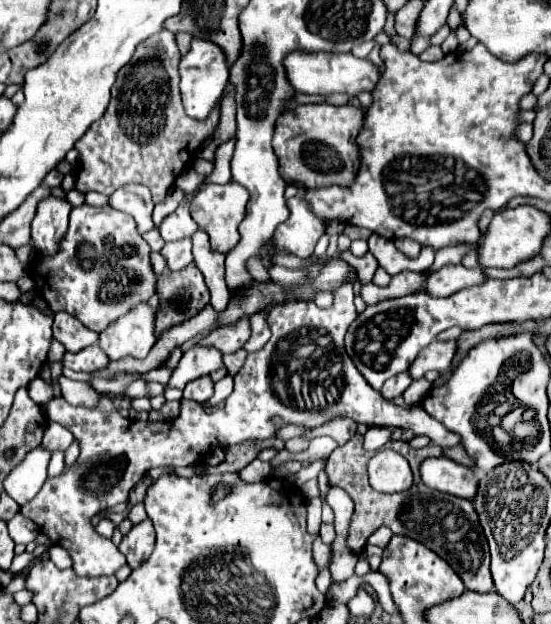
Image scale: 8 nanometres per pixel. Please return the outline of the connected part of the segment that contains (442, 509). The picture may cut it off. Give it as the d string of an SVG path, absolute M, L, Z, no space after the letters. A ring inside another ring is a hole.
M356 434L344 446L338 446L330 454L328 464L326 464L326 474L328 474L330 486L342 488L354 502L354 514L352 514L350 530L348 530L348 538L346 538L348 548L354 554L362 554L368 536L374 534L384 524L394 534L408 536L420 544L426 544L430 550L434 550L440 558L444 558L454 568L454 572L462 578L462 582L468 590L490 592L494 588L494 582L490 576L490 552L488 552L488 542L486 542L484 530L480 526L480 520L478 520L478 514L476 514L472 502L450 496L450 494L444 494L442 502L438 502L440 498L436 498L434 492L420 482L422 460L426 460L430 456L442 456L442 448L426 446L422 450L414 450L414 448L410 448L408 442L402 442L402 440L392 442L390 448L400 452L410 462L410 468L414 472L414 484L406 492L382 494L382 492L374 492L374 488L368 484L366 464L372 458L372 452L364 450L362 442L364 442L364 436Z

